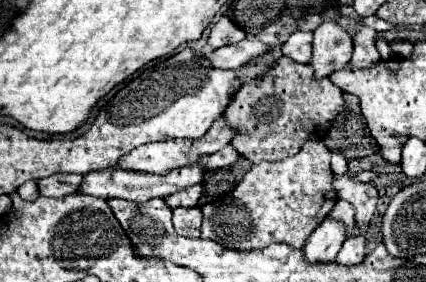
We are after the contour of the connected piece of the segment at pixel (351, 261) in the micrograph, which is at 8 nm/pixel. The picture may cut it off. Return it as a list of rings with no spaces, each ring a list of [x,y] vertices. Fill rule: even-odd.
[[[355,236],[355,238],[347,238],[343,242],[343,248],[339,250],[335,262],[341,266],[355,266],[365,258],[365,238],[363,236]]]

